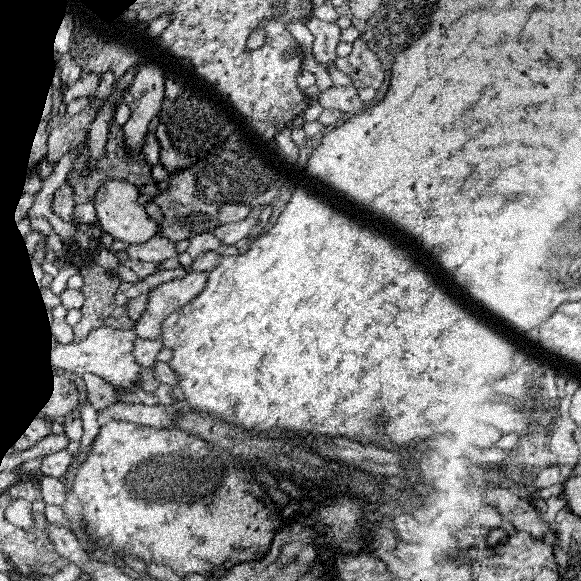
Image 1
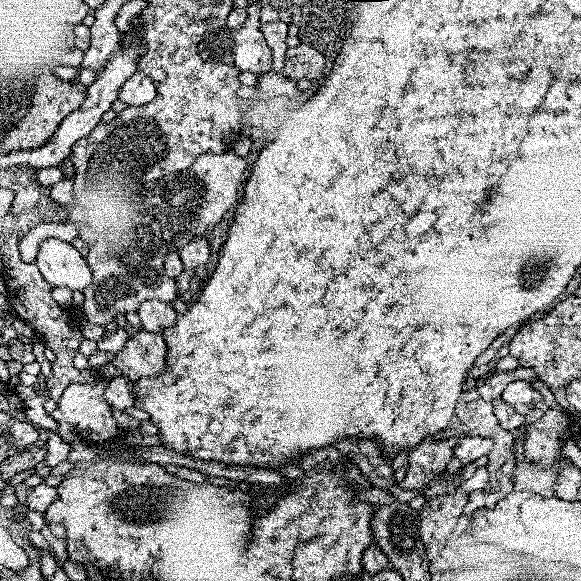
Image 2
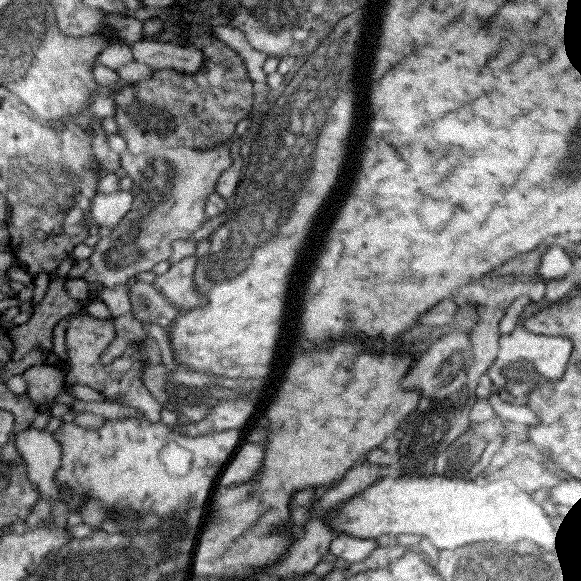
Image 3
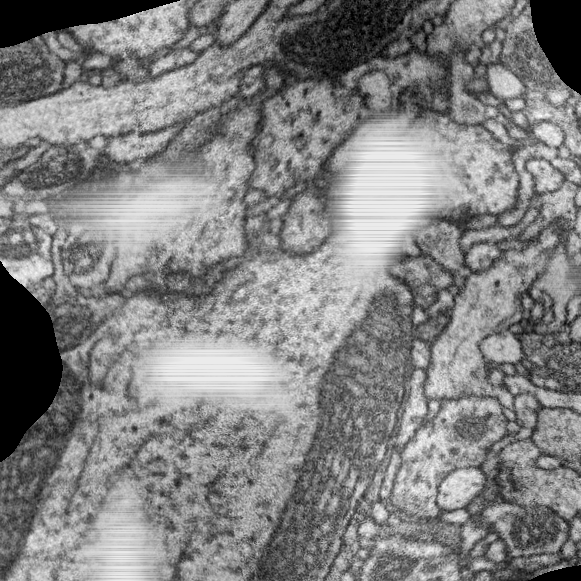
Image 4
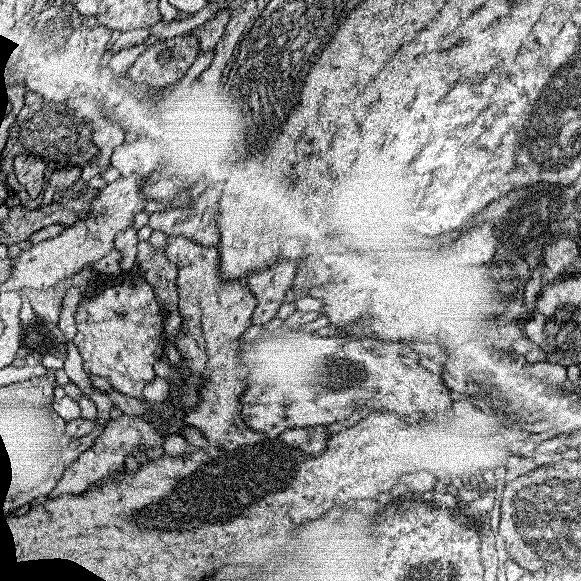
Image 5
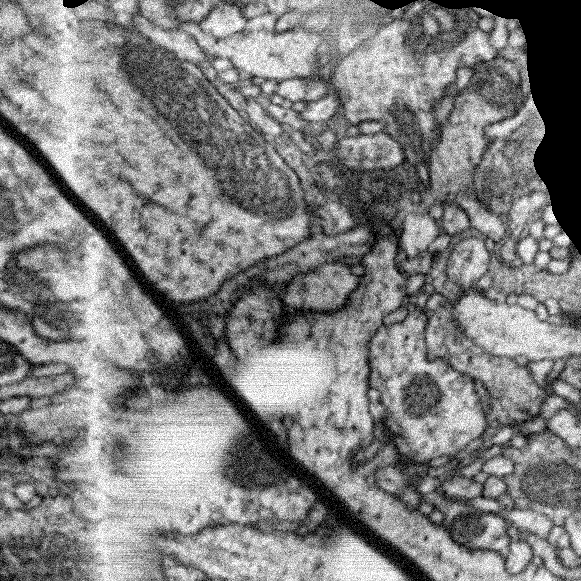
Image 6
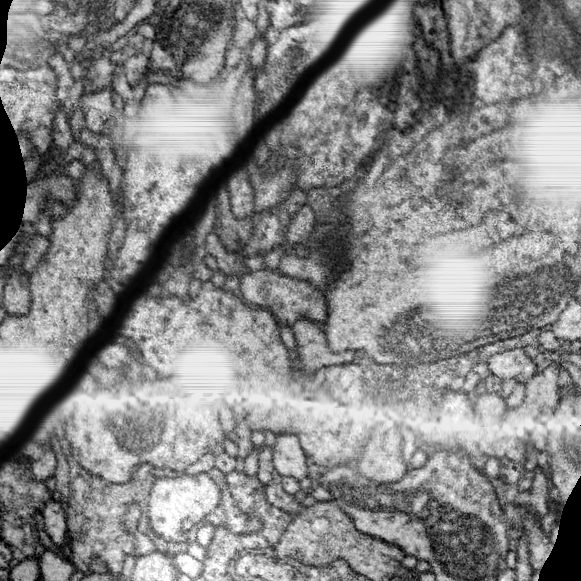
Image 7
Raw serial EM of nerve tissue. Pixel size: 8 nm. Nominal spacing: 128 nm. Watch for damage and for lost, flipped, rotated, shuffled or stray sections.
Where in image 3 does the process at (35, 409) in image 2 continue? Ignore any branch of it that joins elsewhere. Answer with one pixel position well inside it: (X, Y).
(41, 279)

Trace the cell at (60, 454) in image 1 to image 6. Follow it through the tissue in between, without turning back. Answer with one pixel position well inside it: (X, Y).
(499, 467)

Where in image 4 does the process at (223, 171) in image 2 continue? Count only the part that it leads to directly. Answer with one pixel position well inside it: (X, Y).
(458, 368)

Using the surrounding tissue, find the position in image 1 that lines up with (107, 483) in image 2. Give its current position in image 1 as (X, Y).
(139, 449)

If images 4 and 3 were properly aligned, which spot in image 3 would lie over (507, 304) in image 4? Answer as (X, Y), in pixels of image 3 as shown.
(109, 253)

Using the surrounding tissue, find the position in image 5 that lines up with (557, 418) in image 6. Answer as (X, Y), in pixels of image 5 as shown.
(0, 365)

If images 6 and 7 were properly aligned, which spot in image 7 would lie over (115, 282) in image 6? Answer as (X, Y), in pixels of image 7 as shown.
(322, 136)

